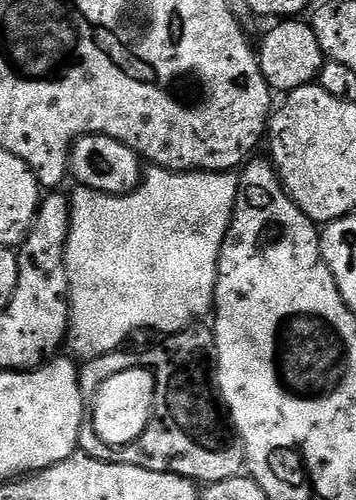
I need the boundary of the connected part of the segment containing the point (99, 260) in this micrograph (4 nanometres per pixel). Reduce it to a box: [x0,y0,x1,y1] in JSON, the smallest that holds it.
[66,167,240,362]

